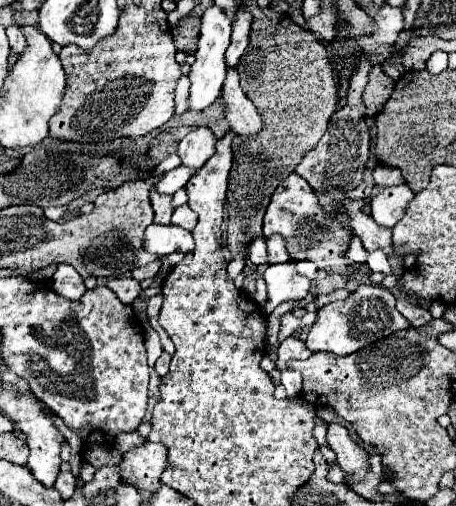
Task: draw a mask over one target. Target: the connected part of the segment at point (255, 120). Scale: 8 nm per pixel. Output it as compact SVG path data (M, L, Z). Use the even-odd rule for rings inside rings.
M229 68L223 84L223 98L227 104L225 118L229 128L239 136L255 136L263 130L263 120L253 102L243 94L237 78L237 70Z

